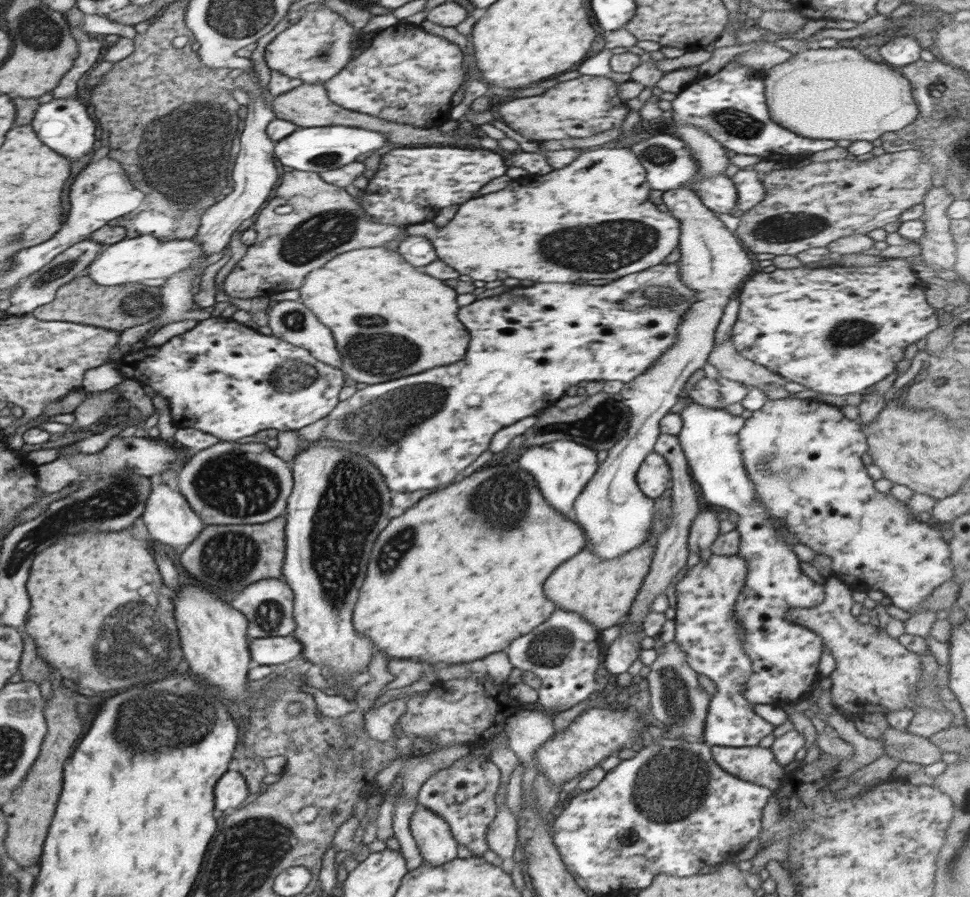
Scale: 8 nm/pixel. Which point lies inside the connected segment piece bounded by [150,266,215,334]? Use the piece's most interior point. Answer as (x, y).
(178, 305)

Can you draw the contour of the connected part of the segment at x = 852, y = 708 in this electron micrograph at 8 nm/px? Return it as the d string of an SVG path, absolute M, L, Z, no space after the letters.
M830 576L824 584L825 599L822 604L812 608L794 608L789 611L787 616L792 622L808 627L816 634L819 634L824 641L824 645L832 652L836 659L836 667L834 672L830 674L832 686L830 694L832 694L832 702L836 704L838 712L847 717L854 716L859 718L860 713L888 713L899 710L917 711L920 707L918 699L918 690L920 690L920 682L922 682L922 660L918 653L907 650L898 639L892 638L886 634L884 630L878 630L878 627L870 625L862 625L856 616L850 613L850 609L854 603L852 600L852 590L838 576Z

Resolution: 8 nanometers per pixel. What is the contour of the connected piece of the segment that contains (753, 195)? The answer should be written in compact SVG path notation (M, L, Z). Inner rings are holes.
M750 168L740 169L731 177L732 183L738 190L738 204L736 204L736 213L748 212L754 206L757 206L764 198L764 186L760 186L758 172Z

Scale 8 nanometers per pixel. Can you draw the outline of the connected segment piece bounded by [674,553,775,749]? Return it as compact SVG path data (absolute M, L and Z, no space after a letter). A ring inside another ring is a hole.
M739 553L734 555L713 554L708 561L700 561L688 567L684 578L676 584L675 640L687 654L686 664L697 674L706 675L716 685L716 693L709 696L707 717L705 718L704 740L714 746L734 749L756 747L760 741L772 734L775 727L755 712L755 706L742 695L742 685L750 680L752 661L741 643L742 628L737 622L735 604L745 585L747 562Z

